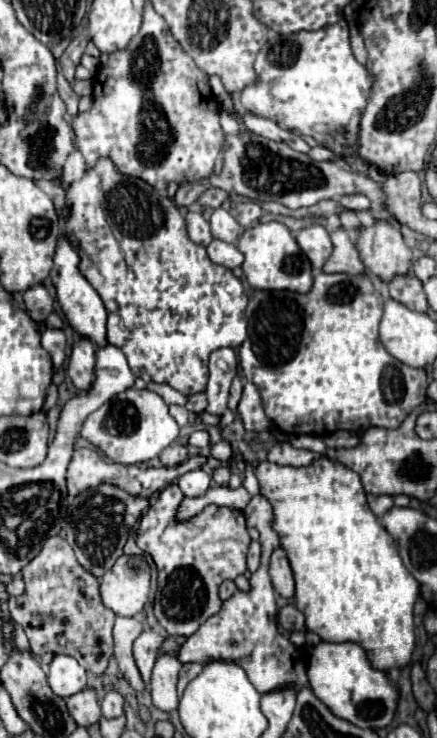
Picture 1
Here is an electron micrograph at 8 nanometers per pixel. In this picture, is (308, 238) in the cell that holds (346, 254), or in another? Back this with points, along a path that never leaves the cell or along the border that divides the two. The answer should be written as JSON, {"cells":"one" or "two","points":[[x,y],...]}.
{"cells":"two","points":[[323,271],[324,264],[328,261],[328,258],[332,255],[333,252],[331,232]]}

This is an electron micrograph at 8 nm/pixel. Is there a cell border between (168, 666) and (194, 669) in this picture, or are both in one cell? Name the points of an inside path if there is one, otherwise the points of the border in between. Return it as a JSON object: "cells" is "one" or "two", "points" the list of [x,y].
{"cells":"two","points":[[179,697],[179,694],[177,693],[177,683],[179,680],[179,673],[183,665]]}

